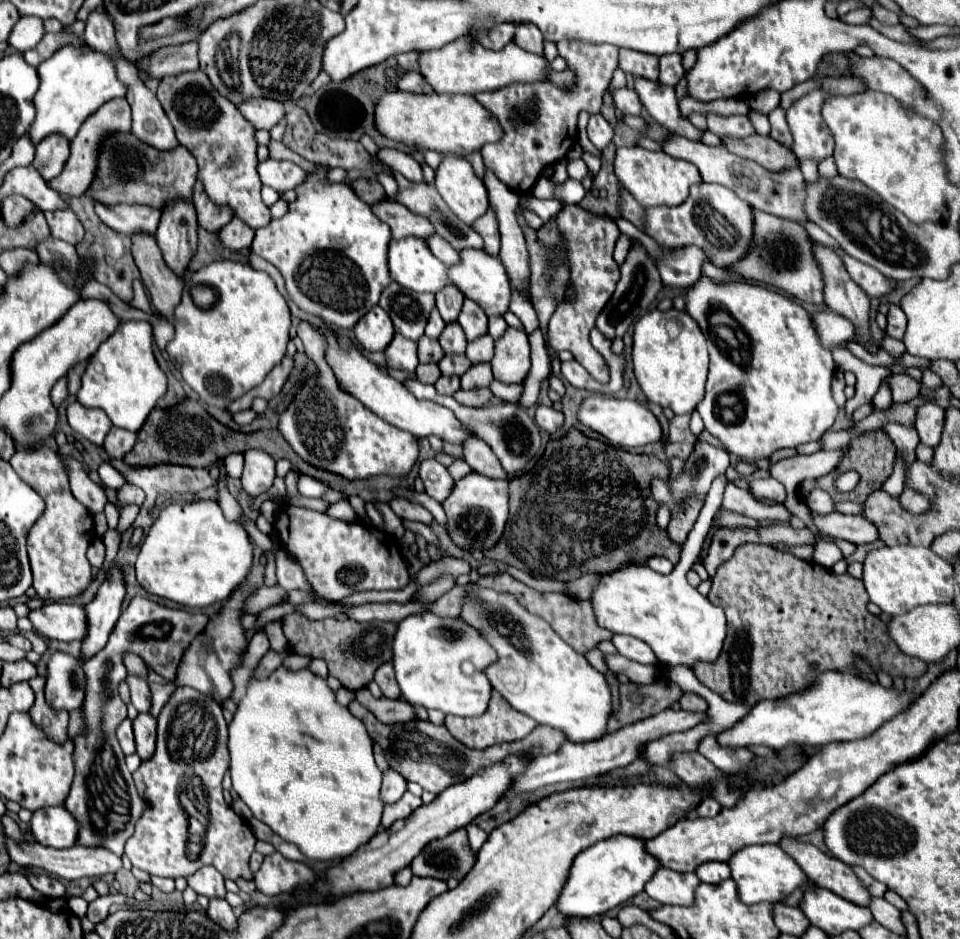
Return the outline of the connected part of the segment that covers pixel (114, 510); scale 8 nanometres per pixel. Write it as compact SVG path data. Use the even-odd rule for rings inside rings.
M106 503L104 513L106 513L106 519L108 519L108 527L110 529L116 529L118 527L118 521L120 521L120 509L114 503Z

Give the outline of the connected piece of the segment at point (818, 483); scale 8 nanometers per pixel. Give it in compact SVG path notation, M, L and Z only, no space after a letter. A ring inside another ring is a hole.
M878 429L878 431L864 433L864 435L860 435L858 439L852 441L850 453L846 455L844 463L840 463L840 467L836 467L834 471L830 471L828 475L824 475L824 477L820 477L820 479L800 483L800 491L810 491L810 489L814 489L814 487L822 487L822 489L826 489L826 491L830 493L830 483L832 483L840 473L844 473L844 471L848 471L848 469L854 469L854 471L860 473L860 483L858 483L858 487L856 487L852 493L848 493L844 499L854 501L854 503L864 503L866 497L868 497L872 491L880 489L880 487L884 485L884 481L892 475L892 461L894 461L894 455L896 455L896 445L892 443L892 439L890 439L888 435L884 435L884 431Z

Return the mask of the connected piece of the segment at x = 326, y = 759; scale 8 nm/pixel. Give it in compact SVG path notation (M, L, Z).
M278 667L272 671L266 679L250 679L246 695L240 699L238 709L234 713L232 723L228 725L228 751L230 751L230 777L232 777L232 787L240 795L240 799L250 807L252 815L266 825L272 827L274 833L280 837L288 839L290 843L296 843L300 851L310 857L310 859L336 859L336 857L348 857L356 847L368 843L368 839L374 837L380 817L382 817L382 803L380 803L380 783L382 783L382 771L374 763L374 749L372 749L372 739L368 737L364 723L354 717L348 707L340 705L336 701L334 691L328 687L326 679L318 677L312 673L308 667L306 669L288 669L288 667Z

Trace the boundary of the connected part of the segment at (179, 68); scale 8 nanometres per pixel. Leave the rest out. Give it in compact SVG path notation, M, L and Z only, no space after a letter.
M190 41L184 45L168 45L158 49L156 53L138 61L138 71L144 77L168 77L180 75L186 71L198 69L198 43Z

